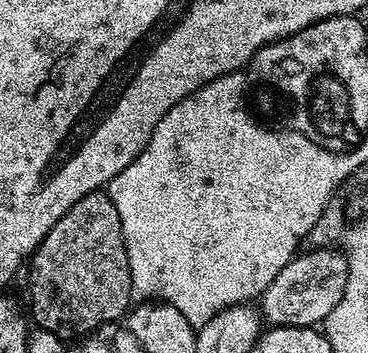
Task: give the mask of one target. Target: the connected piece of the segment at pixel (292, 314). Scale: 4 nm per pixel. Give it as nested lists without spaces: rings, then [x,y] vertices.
[[[318,246],[313,249],[315,252],[303,251],[295,255],[294,259],[288,262],[288,266],[284,266],[284,270],[280,270],[276,278],[272,278],[272,282],[260,297],[260,311],[267,325],[279,328],[313,328],[325,322],[328,314],[336,310],[336,302],[344,298],[344,286],[348,282],[348,262],[341,251],[333,252],[330,248],[333,247]]]

